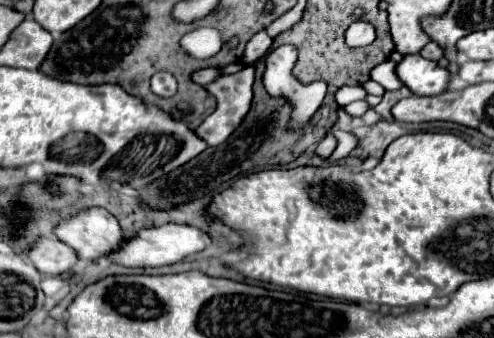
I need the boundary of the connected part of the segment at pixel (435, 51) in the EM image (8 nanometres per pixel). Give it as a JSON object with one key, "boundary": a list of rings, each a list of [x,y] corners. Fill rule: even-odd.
{"boundary":[[[430,42],[420,54],[422,54],[424,58],[428,58],[428,60],[442,60],[442,56],[444,56],[444,48],[440,48],[436,42]]]}

